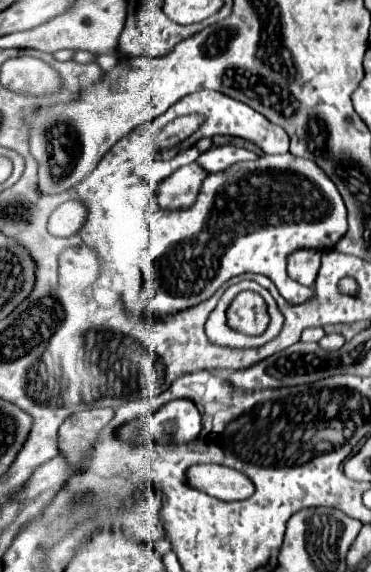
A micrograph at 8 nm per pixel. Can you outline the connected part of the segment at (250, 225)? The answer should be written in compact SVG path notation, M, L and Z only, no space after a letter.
M288 151L284 155L262 155L254 161L234 163L222 173L208 175L194 205L176 211L158 209L148 227L148 247L140 257L144 277L142 299L152 313L168 315L210 299L228 279L242 273L262 273L274 281L280 295L288 303L306 303L316 293L288 277L288 257L298 249L334 249L336 243L348 233L348 217L342 195L328 175L314 161L296 157Z

